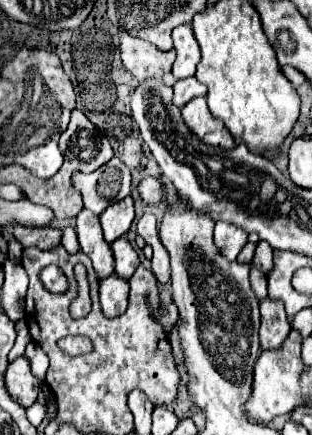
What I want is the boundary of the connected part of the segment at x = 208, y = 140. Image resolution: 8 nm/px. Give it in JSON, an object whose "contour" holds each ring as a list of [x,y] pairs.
{"contour":[[[193,98],[181,110],[181,116],[185,118],[185,124],[189,126],[189,130],[193,130],[193,134],[197,134],[197,138],[201,138],[201,142],[223,148],[223,150],[235,146],[235,140],[233,140],[231,132],[225,128],[225,124],[211,116],[205,98]]]}

